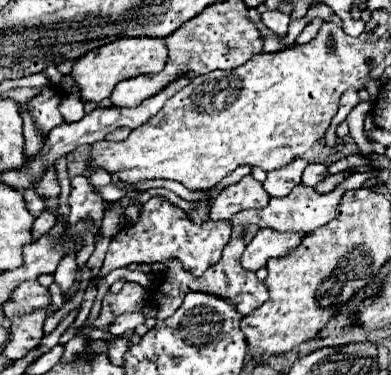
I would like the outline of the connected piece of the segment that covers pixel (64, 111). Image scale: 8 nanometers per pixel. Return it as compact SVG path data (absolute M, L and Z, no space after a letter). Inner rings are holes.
M72 94L64 95L60 104L60 112L67 123L75 122L85 116L83 102Z

